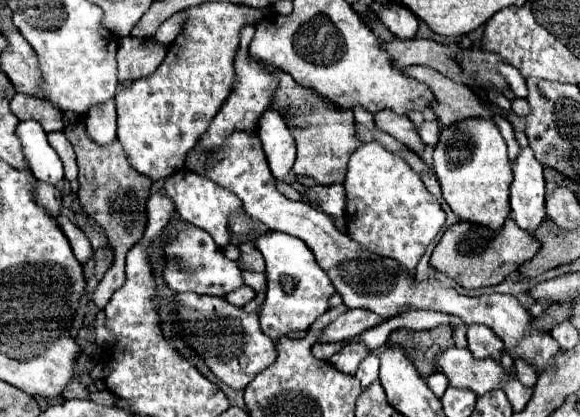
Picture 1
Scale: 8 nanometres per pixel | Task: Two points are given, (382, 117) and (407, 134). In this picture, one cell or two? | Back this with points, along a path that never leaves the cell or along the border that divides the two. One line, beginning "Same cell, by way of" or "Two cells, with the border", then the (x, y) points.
Same cell, by way of (406, 134)

